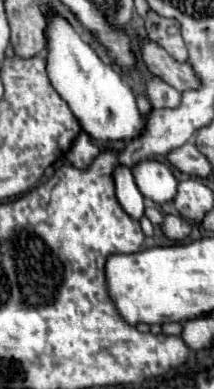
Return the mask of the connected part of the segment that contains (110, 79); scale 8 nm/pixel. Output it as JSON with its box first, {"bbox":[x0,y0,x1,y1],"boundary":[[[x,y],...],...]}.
{"bbox":[48,17,146,141],"boundary":[[[62,17],[48,19],[48,77],[52,87],[70,105],[82,129],[96,141],[132,141],[142,135],[146,117],[138,111],[132,89],[122,83],[120,71],[104,63],[90,43],[82,39]]]}

